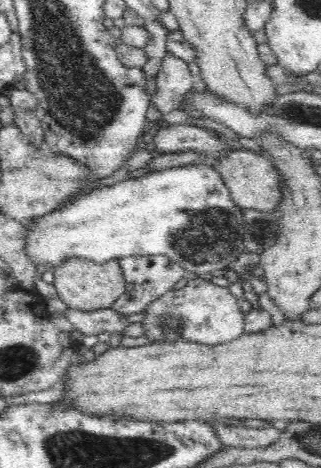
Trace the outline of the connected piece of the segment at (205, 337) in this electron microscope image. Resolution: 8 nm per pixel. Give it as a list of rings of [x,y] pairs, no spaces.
[[[189,280],[181,289],[169,289],[143,308],[141,331],[150,344],[185,341],[203,345],[223,345],[244,334],[246,312],[228,287],[212,280]]]

